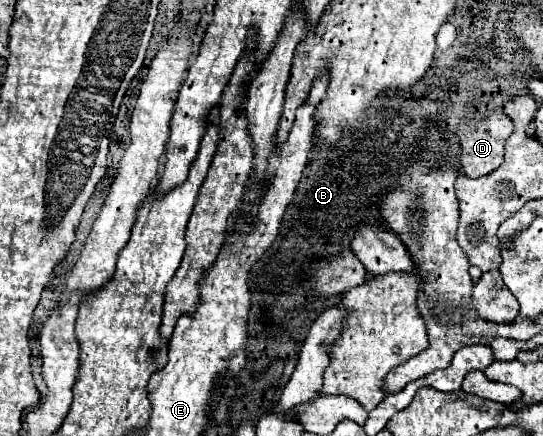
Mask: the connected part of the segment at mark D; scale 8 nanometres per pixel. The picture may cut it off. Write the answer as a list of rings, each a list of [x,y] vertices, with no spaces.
[[[494,109],[488,113],[486,119],[472,121],[472,123],[462,121],[456,129],[460,135],[460,143],[462,143],[464,173],[468,177],[482,177],[482,175],[488,175],[490,171],[494,171],[504,161],[504,143],[514,133],[514,121],[502,109]]]

